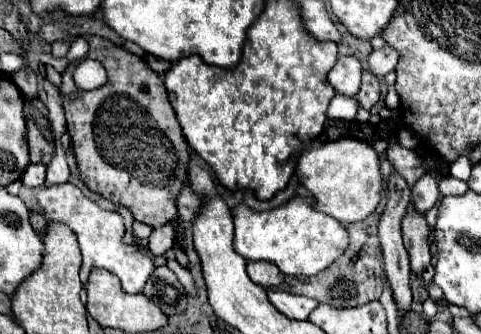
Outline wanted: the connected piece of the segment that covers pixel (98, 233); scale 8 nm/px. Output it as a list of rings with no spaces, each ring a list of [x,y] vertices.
[[[70,182],[50,186],[50,188],[42,188],[40,194],[38,194],[38,200],[40,200],[44,216],[48,220],[68,224],[74,230],[74,234],[78,236],[78,244],[80,244],[82,258],[84,258],[84,264],[82,264],[82,270],[80,270],[82,282],[88,278],[88,272],[94,266],[94,268],[104,268],[104,270],[116,274],[128,294],[142,292],[146,280],[152,276],[156,266],[154,266],[150,256],[146,256],[146,254],[134,250],[134,246],[122,242],[122,238],[126,234],[126,226],[124,226],[124,220],[118,212],[102,210],[96,202],[88,200],[78,186],[74,186]]]

